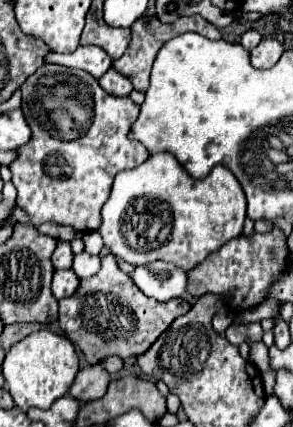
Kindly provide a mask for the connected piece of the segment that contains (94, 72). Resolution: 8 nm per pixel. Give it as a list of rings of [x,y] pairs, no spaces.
[[[90,45],[78,47],[74,53],[48,53],[44,57],[44,61],[88,71],[96,79],[100,79],[112,65],[112,59],[108,57],[106,51],[102,51],[98,47],[90,47]]]

